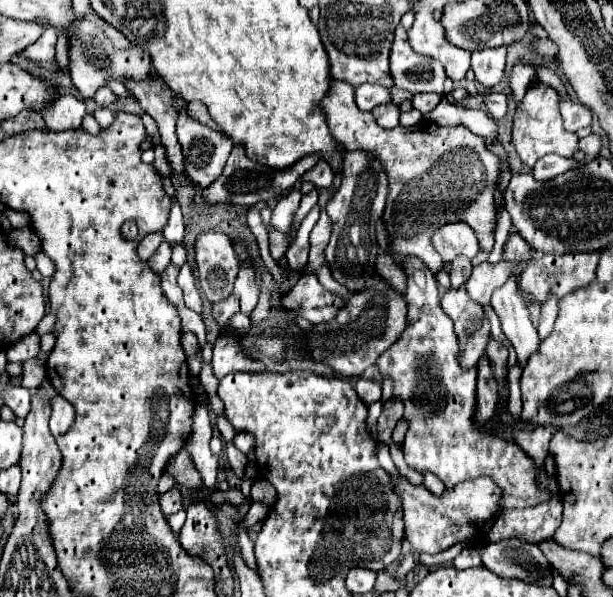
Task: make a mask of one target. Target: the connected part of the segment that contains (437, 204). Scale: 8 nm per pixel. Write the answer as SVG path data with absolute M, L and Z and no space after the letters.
M336 79L330 81L330 89L320 107L336 141L344 143L350 151L364 149L380 157L390 181L384 221L396 253L422 257L430 271L440 271L440 257L430 245L430 237L440 225L454 221L464 221L476 231L480 251L492 251L496 229L494 189L500 159L486 149L482 137L462 125L440 127L430 123L428 129L428 123L420 123L414 127L398 125L394 129L382 129L372 113L364 113L356 107L354 87Z

